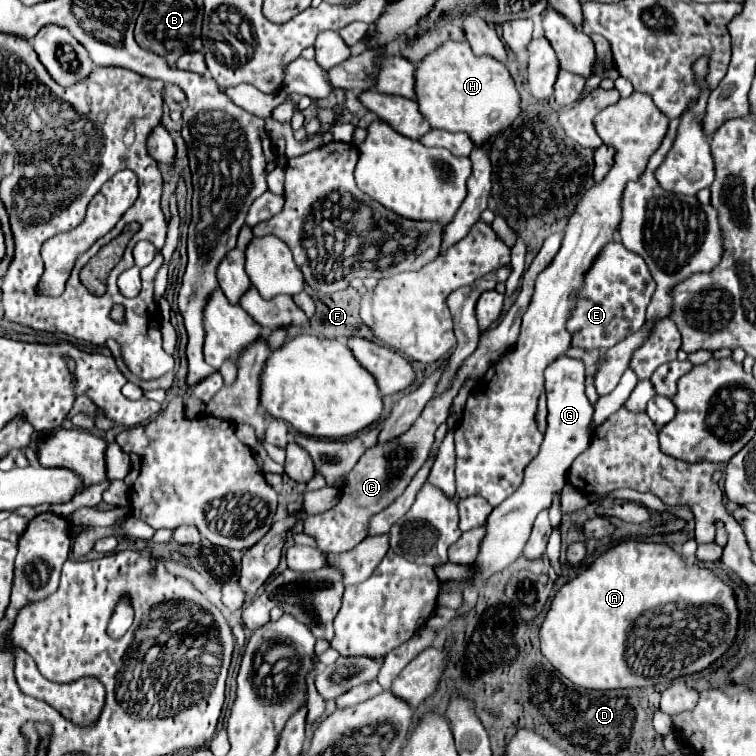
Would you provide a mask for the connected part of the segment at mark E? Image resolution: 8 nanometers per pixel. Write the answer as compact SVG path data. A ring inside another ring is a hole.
M608 242L608 246L600 250L596 262L588 268L584 286L574 298L572 316L566 322L566 330L572 334L572 346L604 352L628 334L640 330L646 320L646 306L652 292L654 280L646 262L638 254L626 250L622 242Z

